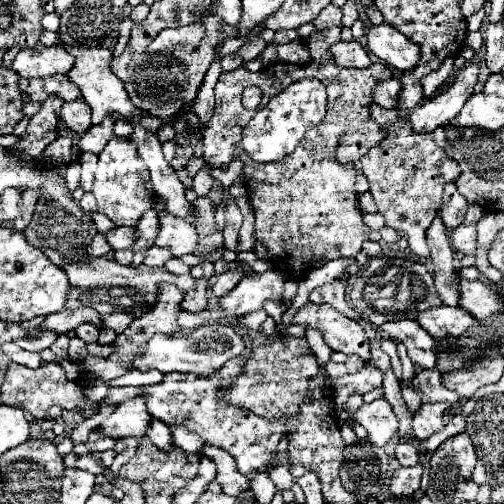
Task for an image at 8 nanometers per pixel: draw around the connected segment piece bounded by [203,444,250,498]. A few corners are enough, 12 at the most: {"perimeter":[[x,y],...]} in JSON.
{"perimeter":[[205,444],[203,454],[217,464],[227,496],[239,498],[250,480],[237,470],[225,450]]}

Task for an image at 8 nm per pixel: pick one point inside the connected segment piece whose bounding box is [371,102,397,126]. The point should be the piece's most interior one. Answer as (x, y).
(381, 115)

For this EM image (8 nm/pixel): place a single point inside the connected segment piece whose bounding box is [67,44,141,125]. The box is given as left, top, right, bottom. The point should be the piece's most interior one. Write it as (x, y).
(102, 90)

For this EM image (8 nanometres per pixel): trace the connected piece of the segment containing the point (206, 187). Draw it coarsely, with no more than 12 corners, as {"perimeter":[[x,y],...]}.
{"perimeter":[[207,168],[193,176],[193,190],[197,196],[207,196],[213,178]]}

